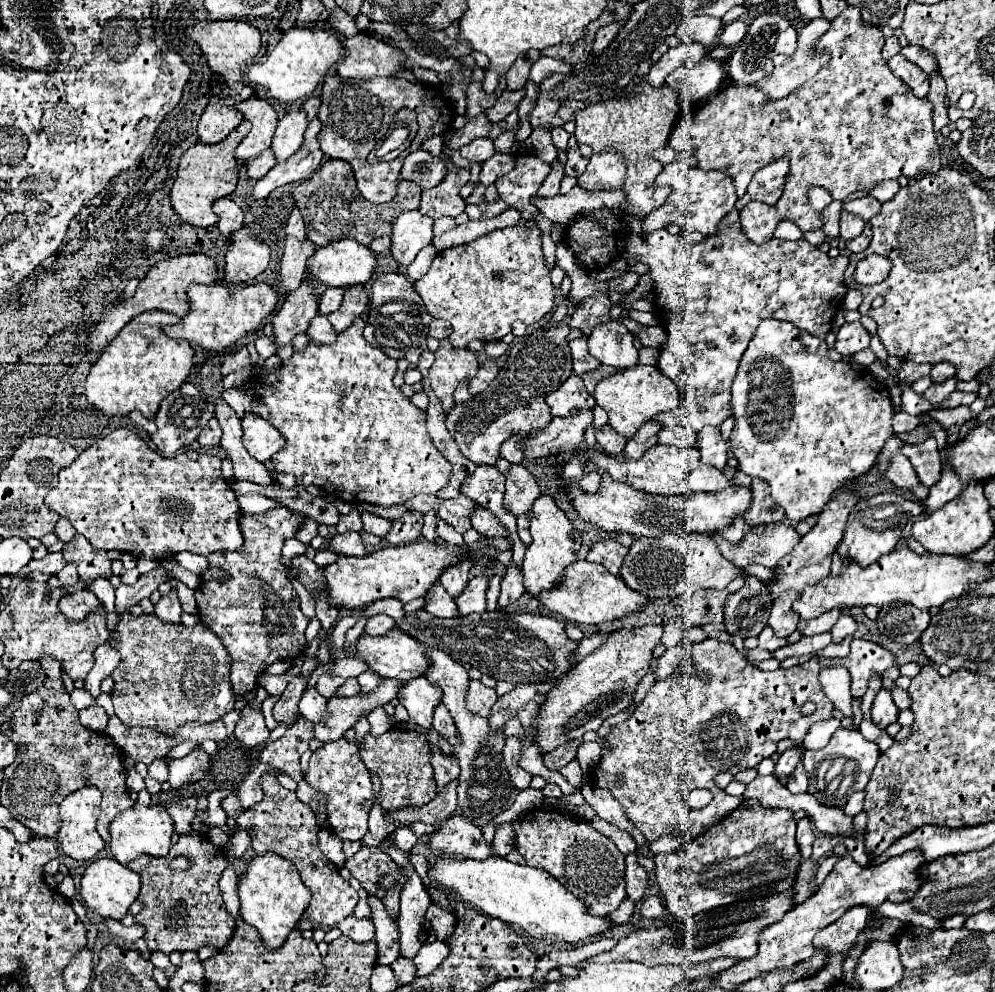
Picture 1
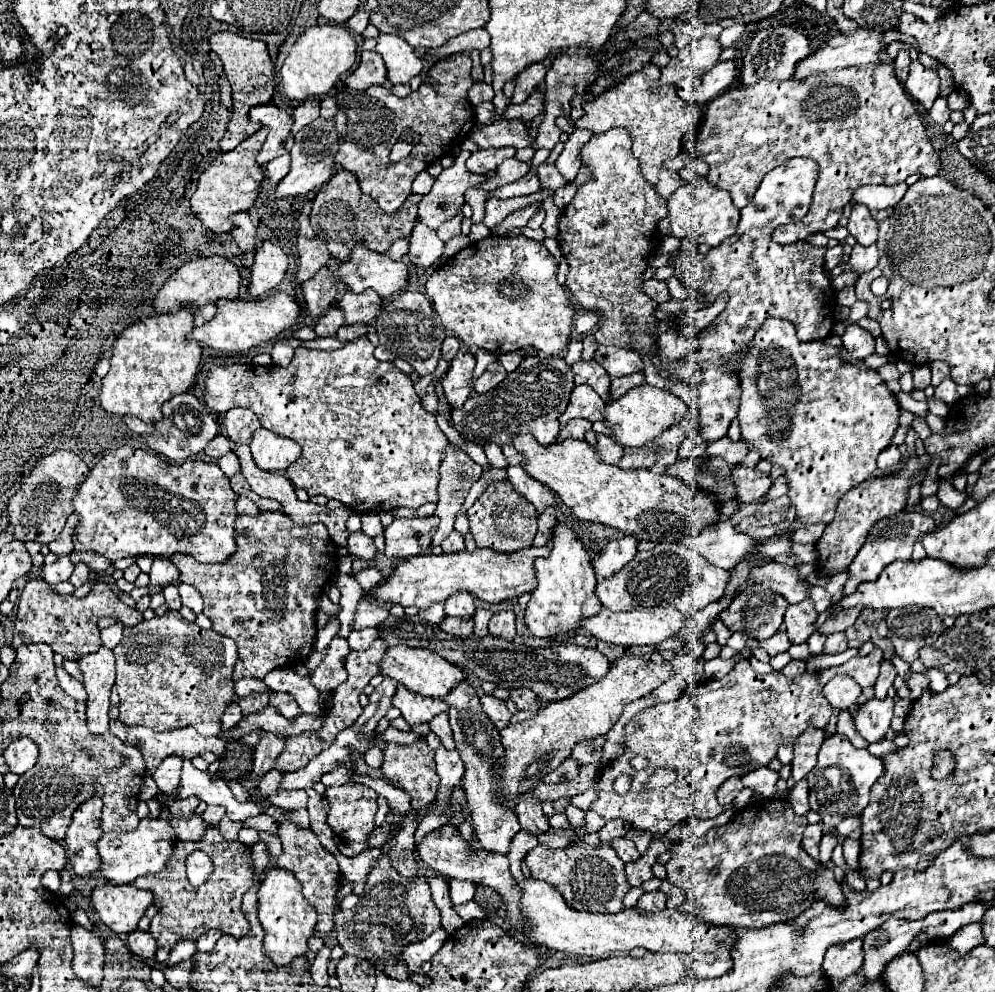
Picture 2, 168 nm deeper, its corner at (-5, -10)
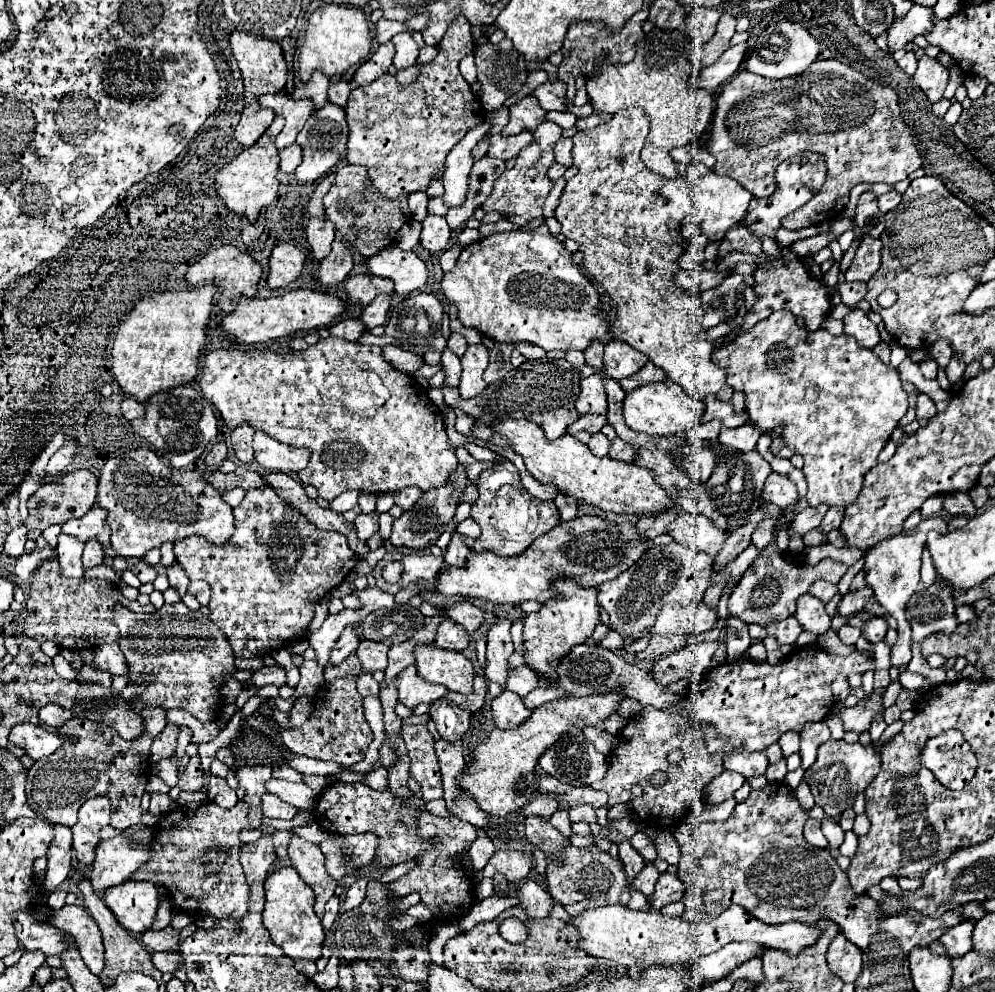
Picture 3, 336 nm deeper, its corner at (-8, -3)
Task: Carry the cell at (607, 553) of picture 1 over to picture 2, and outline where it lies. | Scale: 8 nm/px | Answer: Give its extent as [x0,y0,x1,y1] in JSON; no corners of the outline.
[593,537,637,579]

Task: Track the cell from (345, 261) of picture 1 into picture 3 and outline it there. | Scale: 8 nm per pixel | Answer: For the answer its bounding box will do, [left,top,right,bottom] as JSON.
[366,246,428,296]

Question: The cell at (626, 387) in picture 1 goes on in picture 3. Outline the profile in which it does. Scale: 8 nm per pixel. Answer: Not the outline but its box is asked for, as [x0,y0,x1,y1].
[624,380,706,436]

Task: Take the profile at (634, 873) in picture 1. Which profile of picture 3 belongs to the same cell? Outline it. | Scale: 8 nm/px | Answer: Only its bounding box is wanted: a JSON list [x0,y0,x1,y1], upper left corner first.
[618,840,644,884]

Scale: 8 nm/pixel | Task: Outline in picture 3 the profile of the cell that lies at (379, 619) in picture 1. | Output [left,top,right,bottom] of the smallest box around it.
[330,628,360,664]

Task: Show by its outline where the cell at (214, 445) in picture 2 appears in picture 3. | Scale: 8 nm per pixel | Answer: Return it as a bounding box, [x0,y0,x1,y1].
[206,442,226,466]

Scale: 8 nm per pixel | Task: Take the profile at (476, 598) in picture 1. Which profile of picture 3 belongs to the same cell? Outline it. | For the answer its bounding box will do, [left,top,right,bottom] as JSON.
[434,618,470,650]

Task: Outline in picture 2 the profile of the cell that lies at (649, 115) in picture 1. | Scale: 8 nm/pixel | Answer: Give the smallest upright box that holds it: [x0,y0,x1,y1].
[575,63,699,199]

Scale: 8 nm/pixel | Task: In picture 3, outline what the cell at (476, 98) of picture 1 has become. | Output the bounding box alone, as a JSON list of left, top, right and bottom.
[460,56,476,84]

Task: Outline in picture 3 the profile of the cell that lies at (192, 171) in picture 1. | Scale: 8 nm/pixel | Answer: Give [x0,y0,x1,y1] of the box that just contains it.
[216,116,284,222]

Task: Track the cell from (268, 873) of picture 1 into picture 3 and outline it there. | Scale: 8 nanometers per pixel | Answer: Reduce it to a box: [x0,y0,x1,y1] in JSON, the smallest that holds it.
[264,868,324,962]

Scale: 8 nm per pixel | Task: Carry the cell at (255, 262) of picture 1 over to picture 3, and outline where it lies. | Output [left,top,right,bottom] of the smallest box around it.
[266,242,306,290]

